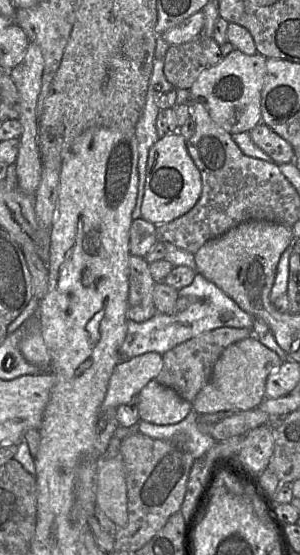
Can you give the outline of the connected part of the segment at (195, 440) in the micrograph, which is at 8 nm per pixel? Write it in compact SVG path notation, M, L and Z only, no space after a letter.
M192 408L182 421L171 425L156 425L140 420L139 432L153 439L182 444L184 450L189 452L195 460L202 457L217 442L198 429L198 415L199 413Z

